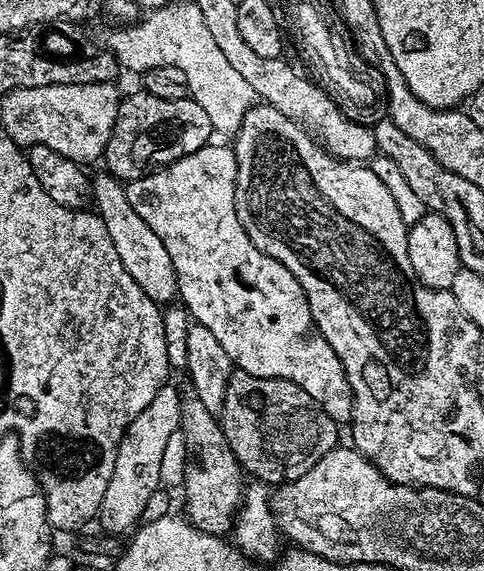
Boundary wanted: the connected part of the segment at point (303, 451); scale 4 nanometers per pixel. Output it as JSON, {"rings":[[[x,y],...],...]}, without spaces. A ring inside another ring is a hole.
{"rings":[[[233,370],[226,382],[226,398],[222,402],[222,410],[218,414],[221,430],[227,449],[249,477],[268,486],[279,486],[289,480],[297,480],[322,458],[337,447],[337,421],[332,420],[320,409],[320,404],[306,394],[292,380],[278,378],[262,378],[249,372]]]}

